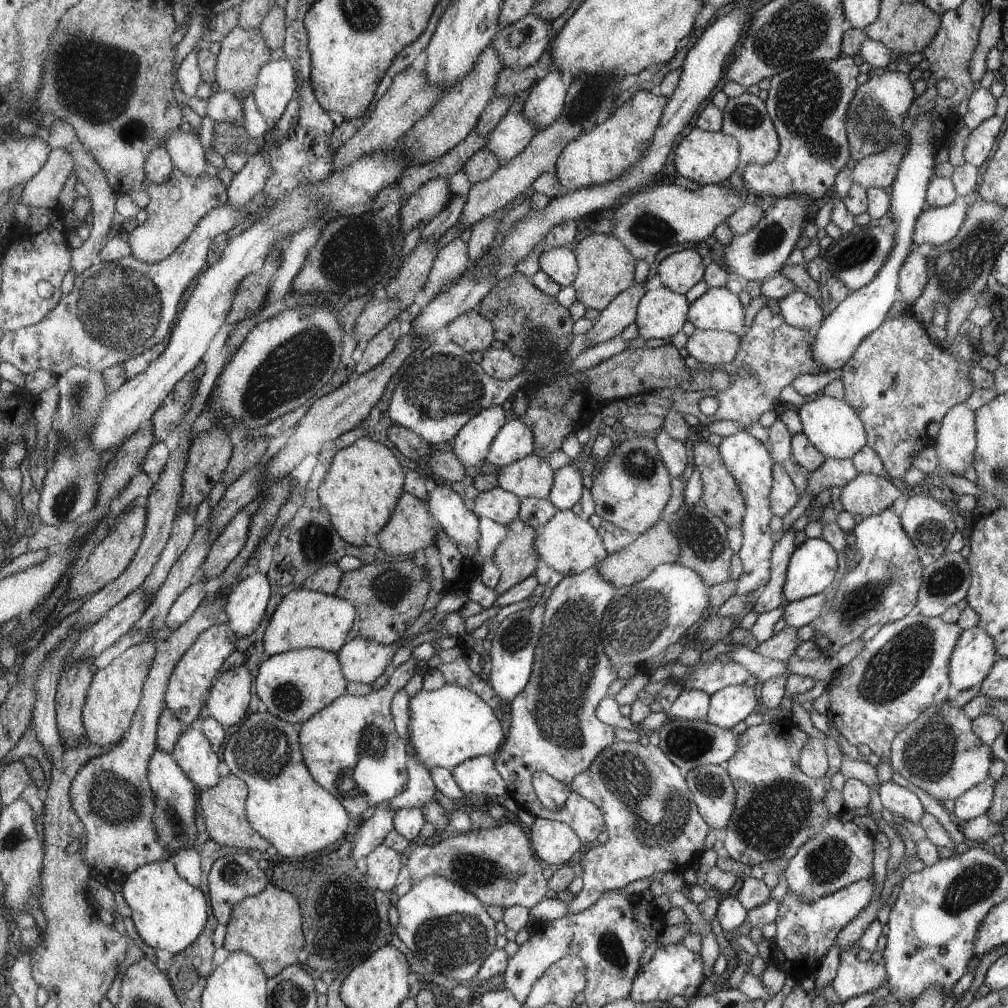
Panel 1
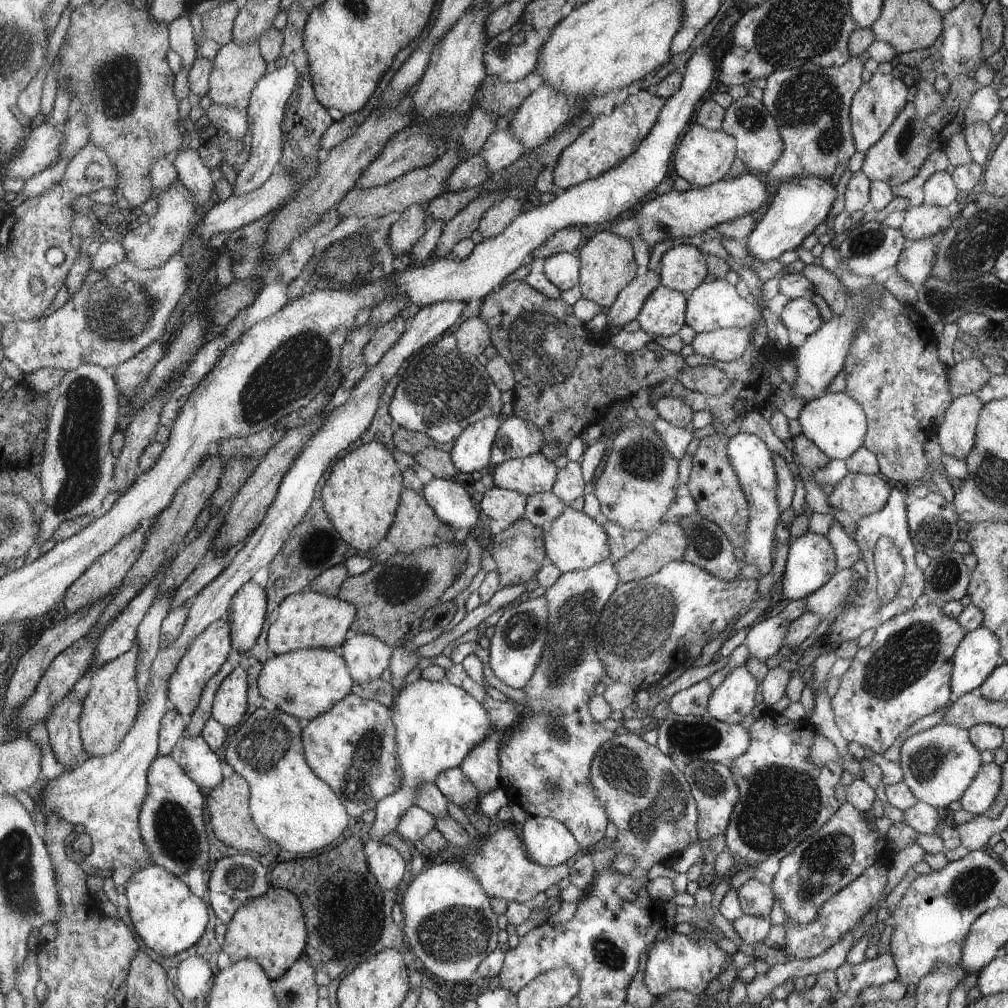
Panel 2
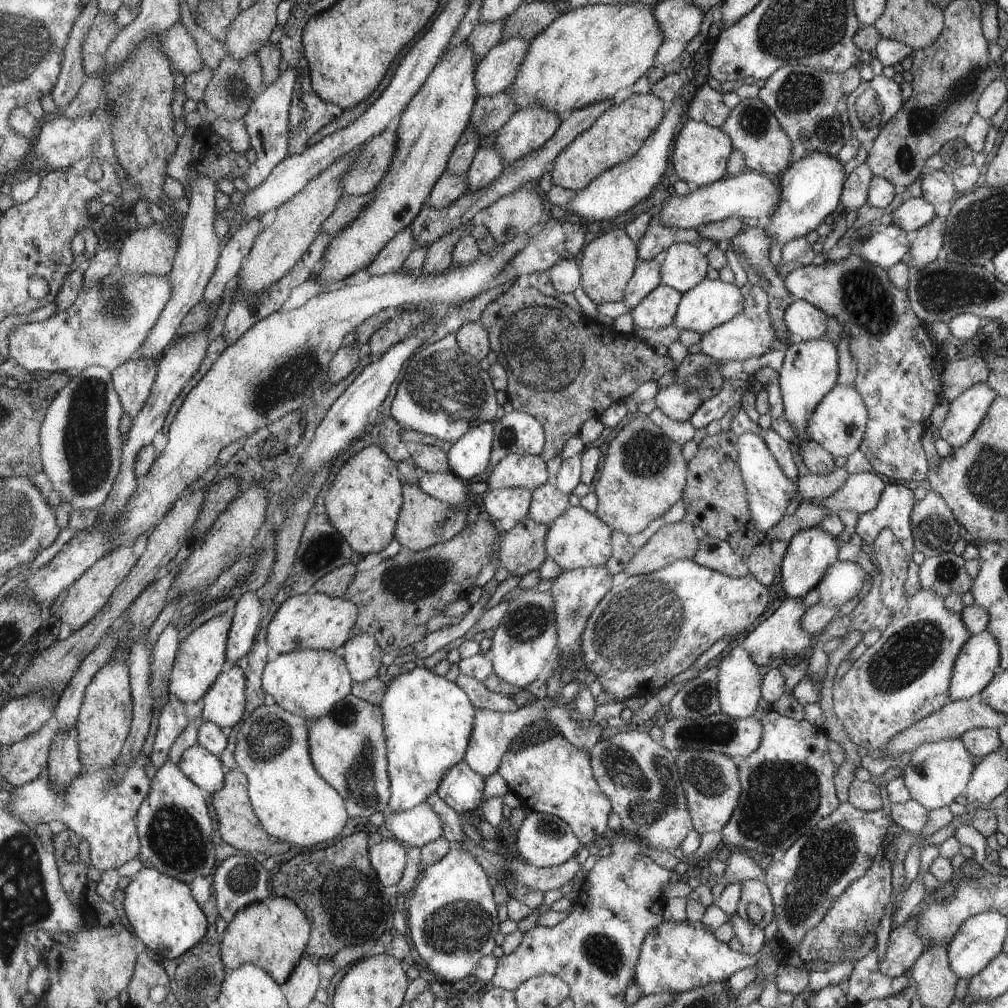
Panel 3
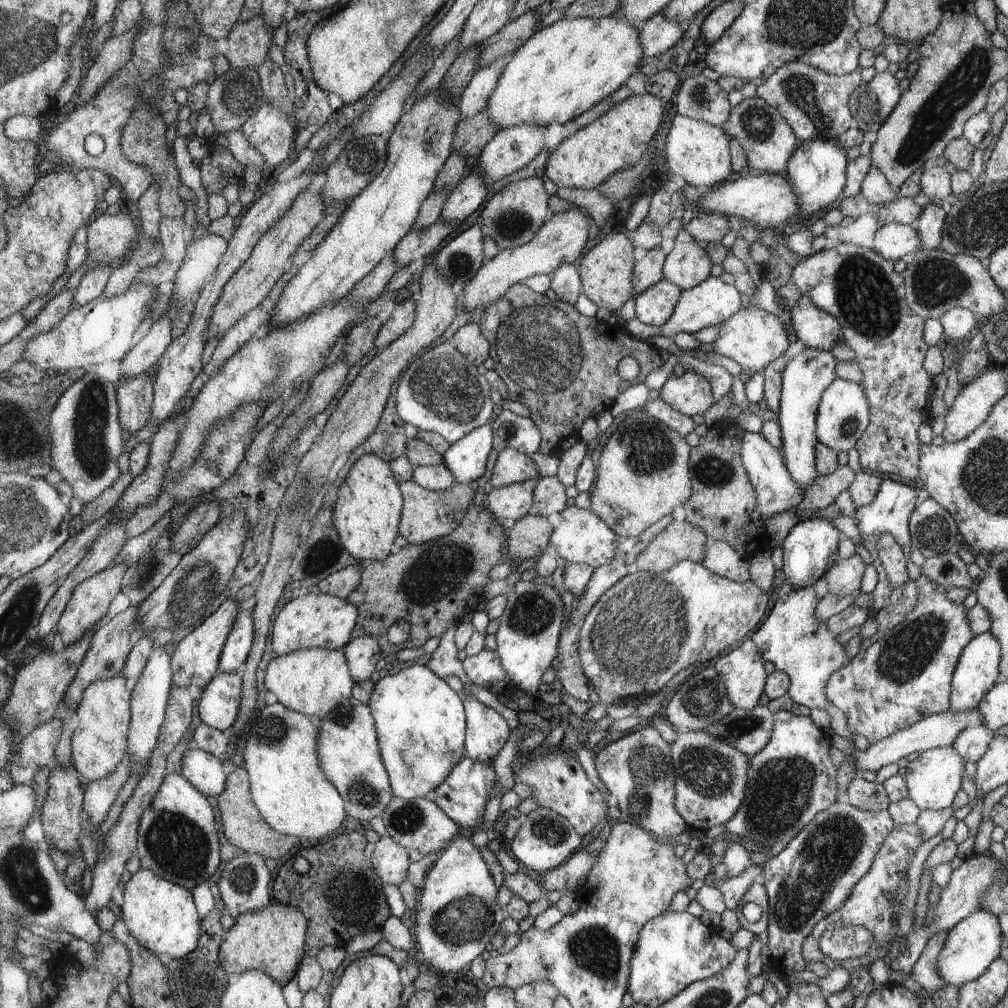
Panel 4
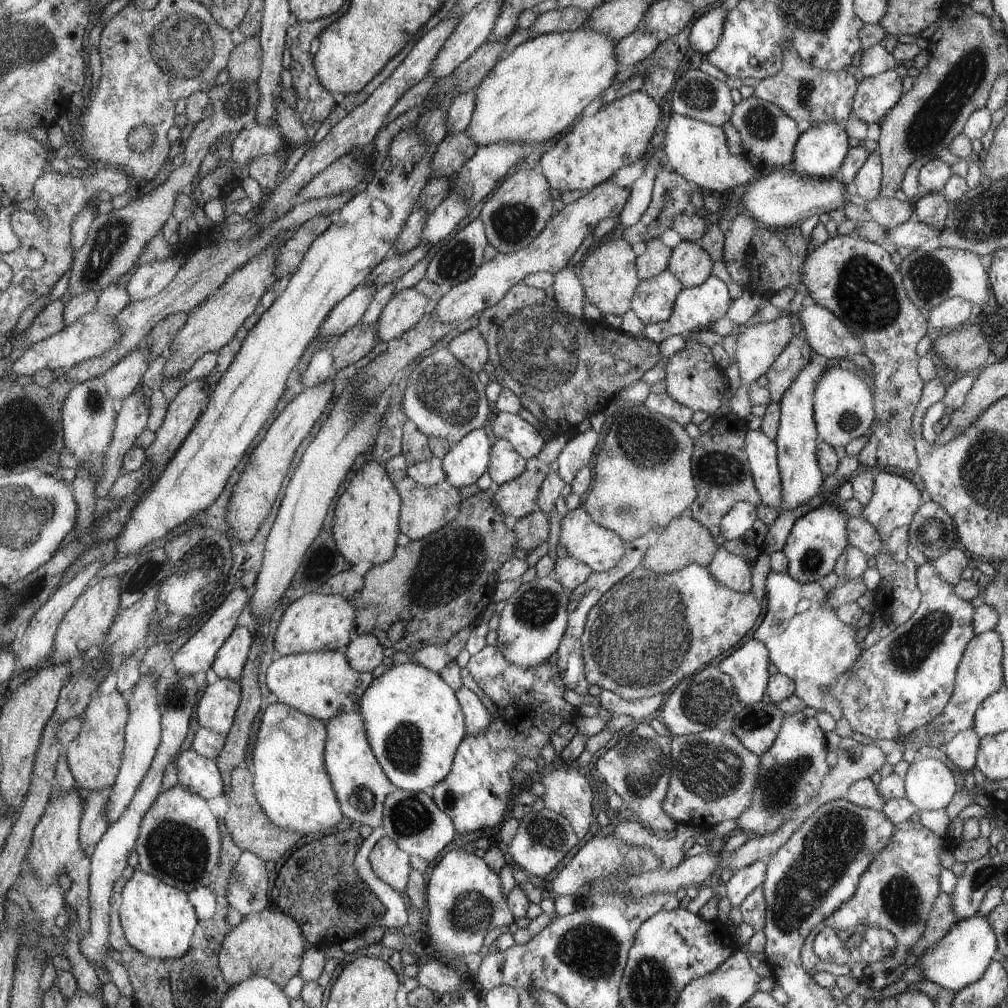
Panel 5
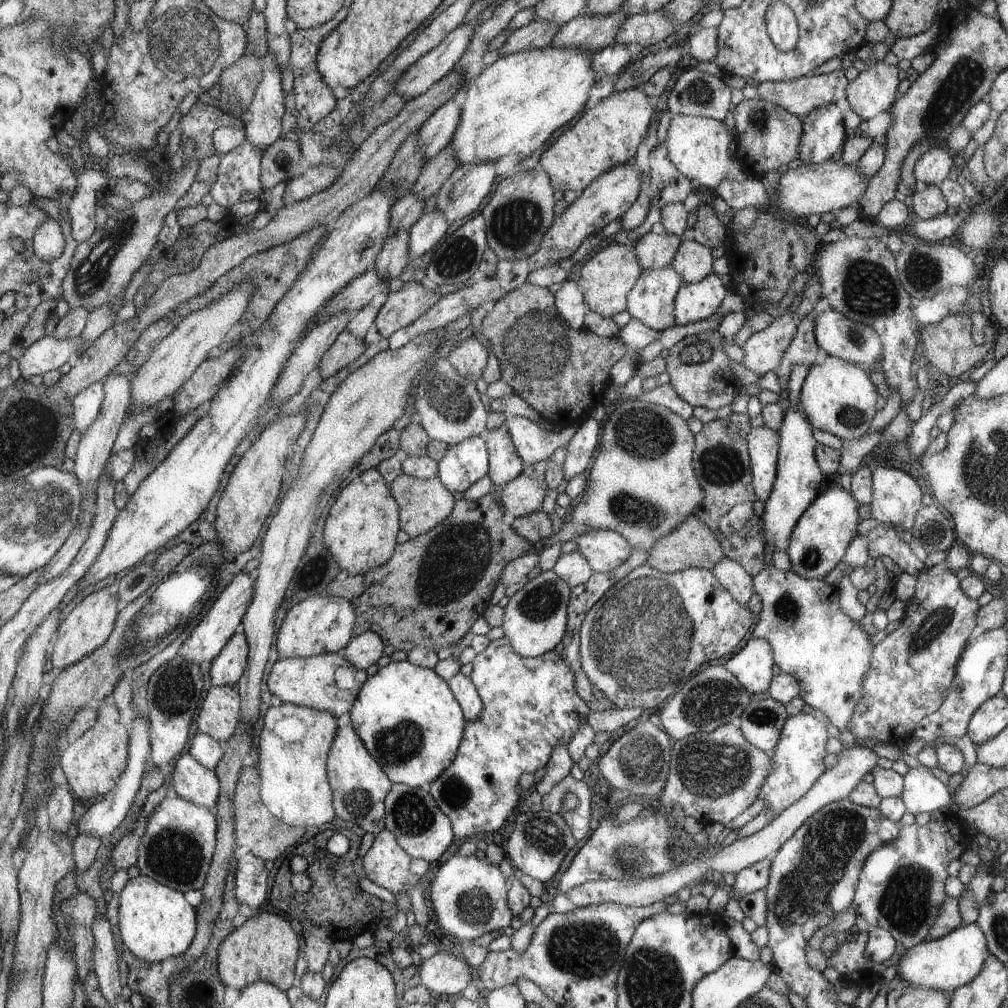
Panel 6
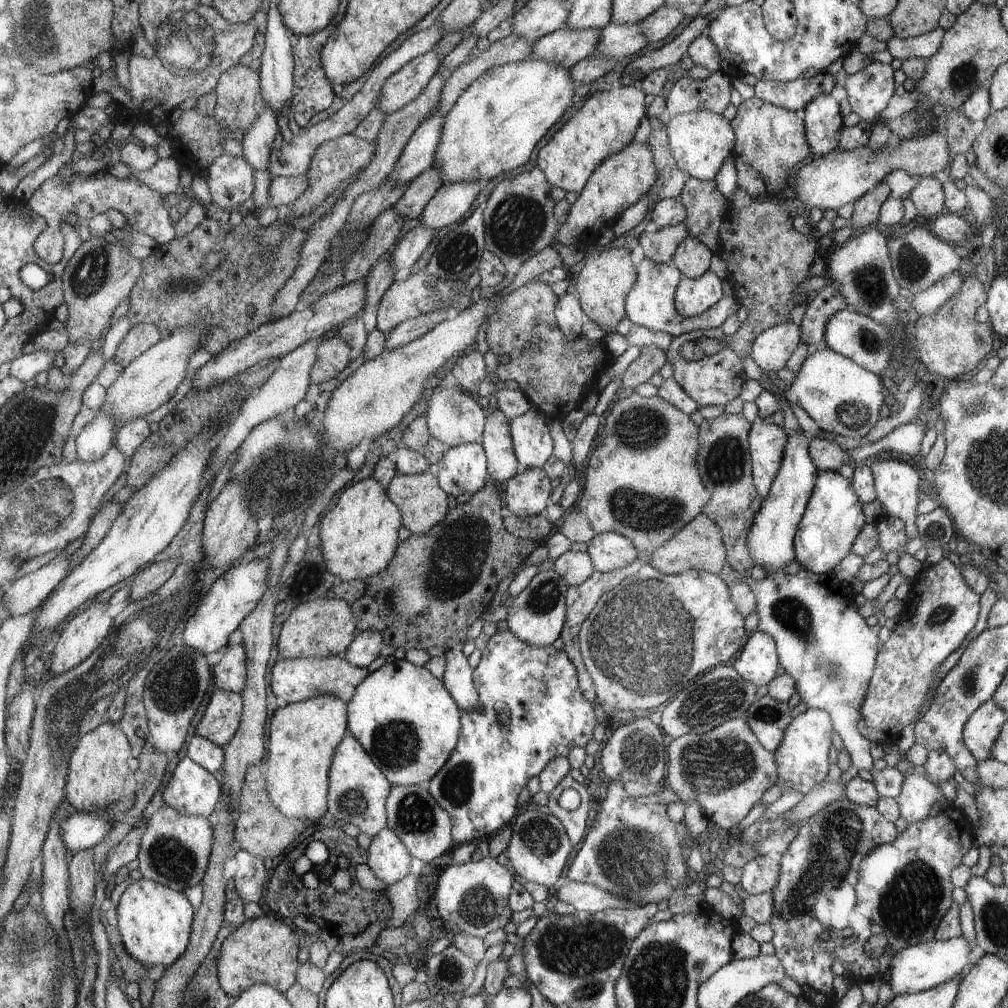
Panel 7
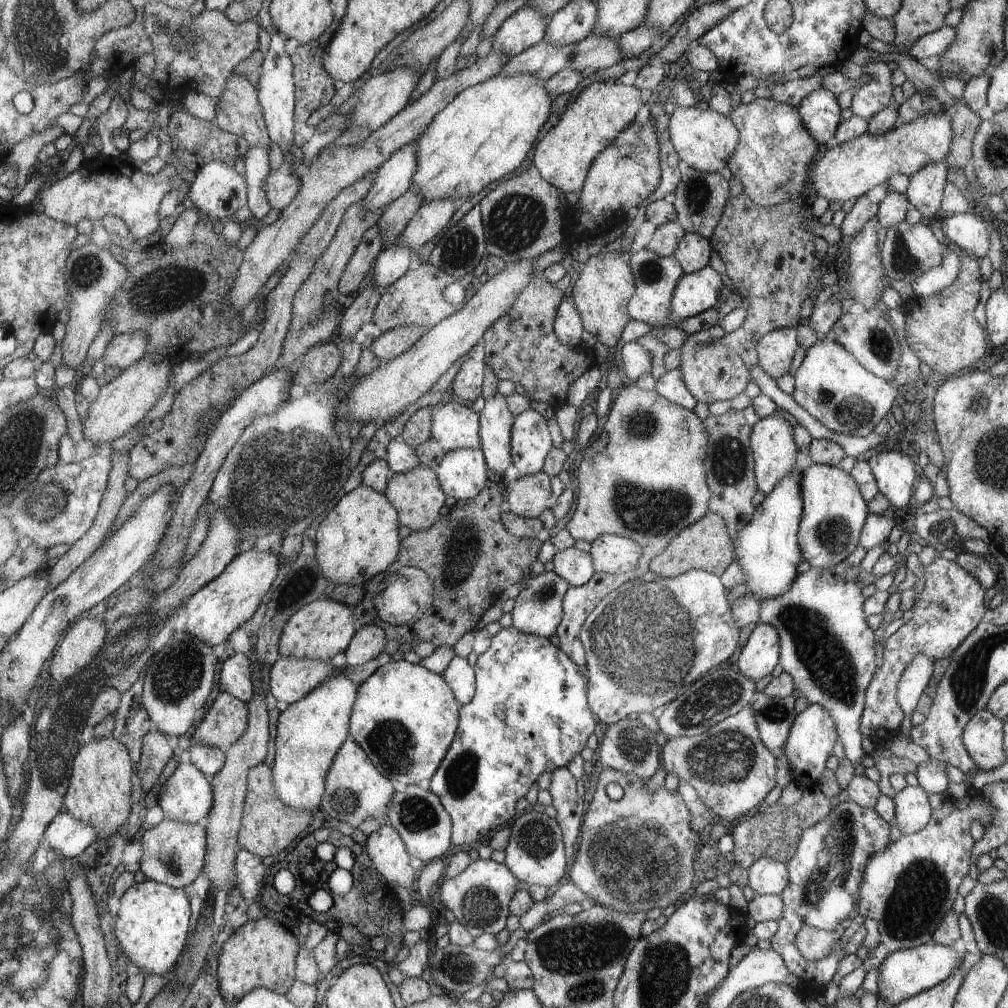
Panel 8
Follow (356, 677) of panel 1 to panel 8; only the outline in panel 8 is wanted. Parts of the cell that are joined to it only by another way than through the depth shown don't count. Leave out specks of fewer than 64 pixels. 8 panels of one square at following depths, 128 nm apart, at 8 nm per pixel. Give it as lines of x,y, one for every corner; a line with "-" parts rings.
361,626
360,630
355,632
347,650
341,654
340,660
350,667
363,665
376,659
378,654
385,650
384,644
386,644
384,632
378,626

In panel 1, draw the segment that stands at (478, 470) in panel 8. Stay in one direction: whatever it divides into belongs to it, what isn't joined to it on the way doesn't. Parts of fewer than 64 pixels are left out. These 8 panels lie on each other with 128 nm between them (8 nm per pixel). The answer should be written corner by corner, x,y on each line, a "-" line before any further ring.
502,407
485,409
459,432
449,448
465,466
480,470
487,459
488,448
491,448
490,442
495,441
505,423

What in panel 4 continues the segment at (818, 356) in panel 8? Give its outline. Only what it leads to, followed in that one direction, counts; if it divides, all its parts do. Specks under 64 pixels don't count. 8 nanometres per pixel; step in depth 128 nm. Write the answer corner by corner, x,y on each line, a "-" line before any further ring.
836,377
835,382
823,392
818,408
818,443
838,452
855,448
870,422
869,402
861,383

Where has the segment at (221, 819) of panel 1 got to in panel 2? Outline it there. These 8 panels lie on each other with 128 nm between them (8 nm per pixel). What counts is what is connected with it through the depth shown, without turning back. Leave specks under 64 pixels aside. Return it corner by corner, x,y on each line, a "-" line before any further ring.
234,773
226,778
219,787
208,791
208,814
210,831
226,846
244,852
256,852
262,855
276,855
281,850
278,844
262,836
252,822
249,812
249,788
248,782
242,776

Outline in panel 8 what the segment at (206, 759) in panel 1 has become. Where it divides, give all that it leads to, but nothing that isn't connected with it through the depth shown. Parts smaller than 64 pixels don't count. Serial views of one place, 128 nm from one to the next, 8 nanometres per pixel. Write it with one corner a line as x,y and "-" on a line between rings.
181,763
174,773
162,786
158,798
157,808
162,809
164,819
176,819
184,823
197,823
204,818
214,806
212,781
204,772
192,763

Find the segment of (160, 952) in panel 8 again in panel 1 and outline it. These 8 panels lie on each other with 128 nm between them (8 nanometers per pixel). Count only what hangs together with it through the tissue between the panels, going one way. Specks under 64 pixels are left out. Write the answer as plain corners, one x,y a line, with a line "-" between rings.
172,860
146,863
136,868
122,884
122,894
132,910
131,918
138,934
152,948
178,954
190,947
206,926
206,896
179,875

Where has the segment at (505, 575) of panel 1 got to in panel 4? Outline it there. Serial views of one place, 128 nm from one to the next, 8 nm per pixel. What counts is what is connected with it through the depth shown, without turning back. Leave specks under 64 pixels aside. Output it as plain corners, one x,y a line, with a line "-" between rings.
523,516
522,520
517,520
508,531
508,548
511,548
512,563
518,565
521,562
516,561
515,556
528,558
538,554
538,548
546,548
546,544
551,541
550,534
552,526
544,516

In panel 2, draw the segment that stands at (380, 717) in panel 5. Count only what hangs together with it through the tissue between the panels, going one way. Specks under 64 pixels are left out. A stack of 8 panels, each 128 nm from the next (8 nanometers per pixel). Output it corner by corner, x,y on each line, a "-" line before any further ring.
418,678
414,684
404,686
404,690
396,696
398,700
391,705
395,710
395,728
397,733
397,740
399,744
399,764
400,772
404,774
404,784
400,790
391,796
385,797
376,804
374,808
376,818
371,823
368,834
369,840
380,842
385,835
396,831
399,827
400,820
403,819
404,814
415,805
416,788
424,782
435,781
444,771
460,767
464,758
476,747
479,747
484,740
488,740
495,731
494,722
491,716
484,709
480,701
476,701
466,690
452,685
450,682
430,682
424,678

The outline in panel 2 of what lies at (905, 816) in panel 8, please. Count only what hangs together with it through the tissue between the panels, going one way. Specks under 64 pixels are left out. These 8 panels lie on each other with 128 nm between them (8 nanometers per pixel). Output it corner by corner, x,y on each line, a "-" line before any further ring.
941,721
934,728
906,739
897,763
904,772
903,782
910,788
912,795
918,801
943,811
952,802
960,801
962,794
976,778
983,765
981,754
982,751
972,744
968,730

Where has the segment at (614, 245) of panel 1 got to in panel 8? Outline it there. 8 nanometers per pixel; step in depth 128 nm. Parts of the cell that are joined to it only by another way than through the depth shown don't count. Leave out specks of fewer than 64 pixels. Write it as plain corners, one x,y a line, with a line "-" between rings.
596,254
585,263
584,270
574,282
570,300
579,309
583,328
593,334
598,341
608,347
614,347
626,324
631,319
628,303
634,292
635,276
630,272
630,266
618,254

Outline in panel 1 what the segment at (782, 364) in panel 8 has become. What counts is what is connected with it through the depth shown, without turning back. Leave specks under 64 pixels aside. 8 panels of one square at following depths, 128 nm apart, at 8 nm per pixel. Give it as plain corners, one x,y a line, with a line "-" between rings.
696,329
685,347
690,357
714,367
736,358
742,348
742,338
733,332

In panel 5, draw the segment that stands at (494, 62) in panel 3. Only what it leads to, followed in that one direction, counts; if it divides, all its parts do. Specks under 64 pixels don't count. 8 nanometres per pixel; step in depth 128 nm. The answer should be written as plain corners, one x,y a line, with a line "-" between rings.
477,83
468,92
452,99
445,120
446,135
454,135
455,133
466,131
470,126
475,112
475,92
479,84

